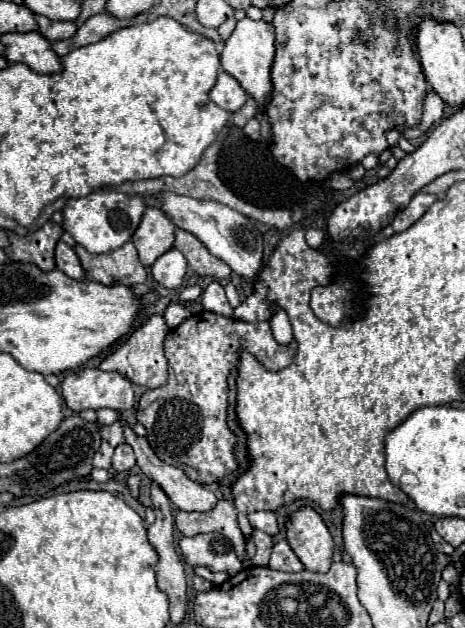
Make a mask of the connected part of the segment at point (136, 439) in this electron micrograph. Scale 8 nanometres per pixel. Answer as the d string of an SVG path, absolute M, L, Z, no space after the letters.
M120 417L120 423L122 423L122 427L124 427L126 443L128 443L128 445L134 449L134 453L136 453L136 461L138 461L140 471L142 471L144 475L148 475L152 481L156 481L156 483L166 491L166 495L170 497L170 501L172 501L178 509L182 509L182 511L210 511L210 509L216 505L218 499L216 499L216 495L214 495L212 491L208 491L208 489L202 487L200 483L190 481L190 479L184 475L182 469L172 467L172 465L166 465L164 461L160 461L144 437L136 435L136 433L132 431L132 427L130 427L122 417Z

